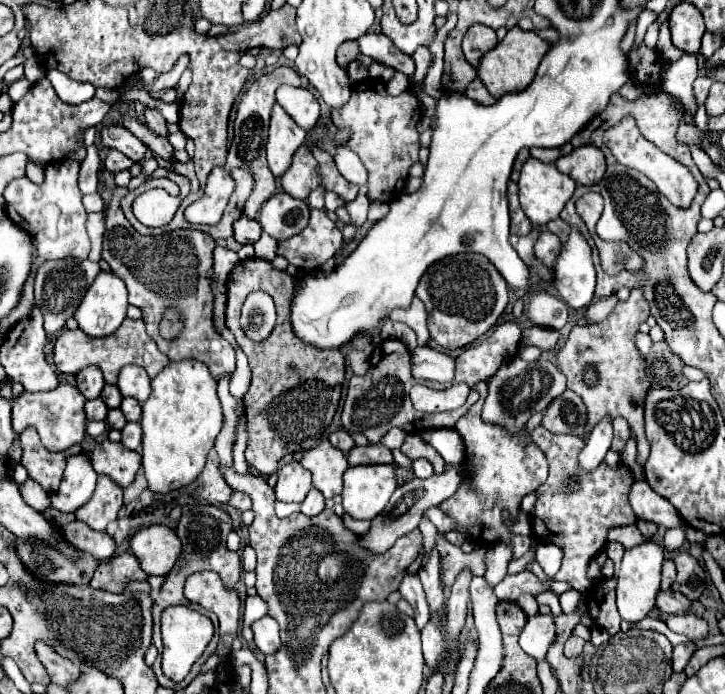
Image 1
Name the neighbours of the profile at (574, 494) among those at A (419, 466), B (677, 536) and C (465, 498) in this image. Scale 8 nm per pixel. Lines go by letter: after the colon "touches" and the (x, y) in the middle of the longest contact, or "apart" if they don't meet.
A: apart
B: apart
C: touches (545, 460)

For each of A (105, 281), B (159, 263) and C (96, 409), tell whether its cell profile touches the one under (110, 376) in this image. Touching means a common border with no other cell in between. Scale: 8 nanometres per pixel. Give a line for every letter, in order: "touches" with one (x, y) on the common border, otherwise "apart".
A: touches (101, 337)
B: touches (154, 340)
C: apart

